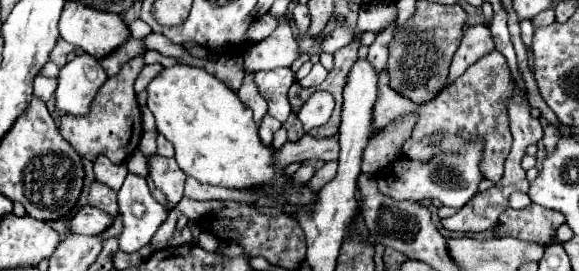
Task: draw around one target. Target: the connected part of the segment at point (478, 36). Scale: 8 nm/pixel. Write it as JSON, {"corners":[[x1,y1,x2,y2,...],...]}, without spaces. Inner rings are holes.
{"corners":[[486,25,466,27,462,43,460,43,458,51,454,53,446,85,450,85,454,79,458,79,470,65,474,65,480,57,484,57,490,51,494,51,494,39,488,33]]}

